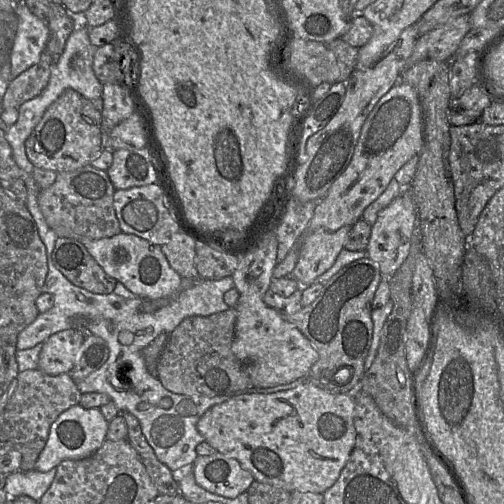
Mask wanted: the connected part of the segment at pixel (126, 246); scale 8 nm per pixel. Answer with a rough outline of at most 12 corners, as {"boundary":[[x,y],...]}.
{"boundary":[[134,235],[76,239],[142,299],[175,296],[183,278],[160,245]]}

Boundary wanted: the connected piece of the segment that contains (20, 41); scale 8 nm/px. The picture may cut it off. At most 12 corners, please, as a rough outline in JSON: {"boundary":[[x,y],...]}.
{"boundary":[[15,4],[10,81],[39,62],[50,38],[46,20]]}

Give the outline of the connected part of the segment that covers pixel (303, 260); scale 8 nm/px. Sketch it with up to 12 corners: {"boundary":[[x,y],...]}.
{"boundary":[[352,226],[303,235],[288,276],[303,286],[332,267]]}

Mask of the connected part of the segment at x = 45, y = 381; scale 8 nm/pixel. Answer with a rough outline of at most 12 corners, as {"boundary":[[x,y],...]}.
{"boundary":[[19,372],[2,415],[6,442],[42,451],[79,404],[69,373]]}

